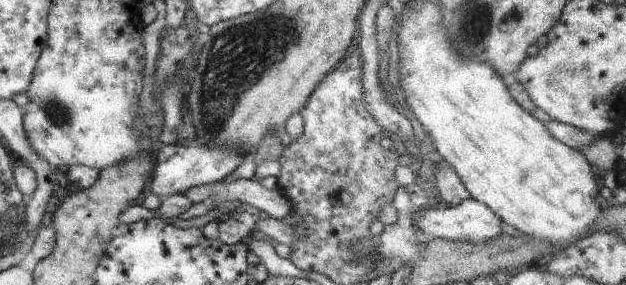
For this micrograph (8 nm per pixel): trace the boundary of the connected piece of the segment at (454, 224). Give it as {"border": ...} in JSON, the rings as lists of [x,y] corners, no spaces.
{"border":[[[472,197],[457,205],[443,205],[437,203],[425,209],[415,209],[412,216],[415,228],[420,228],[426,234],[451,241],[482,243],[488,240],[502,238],[502,219],[496,216],[486,204],[482,204]]]}

